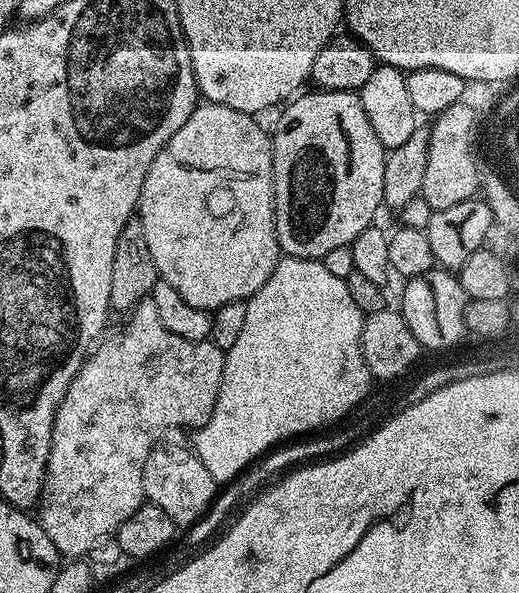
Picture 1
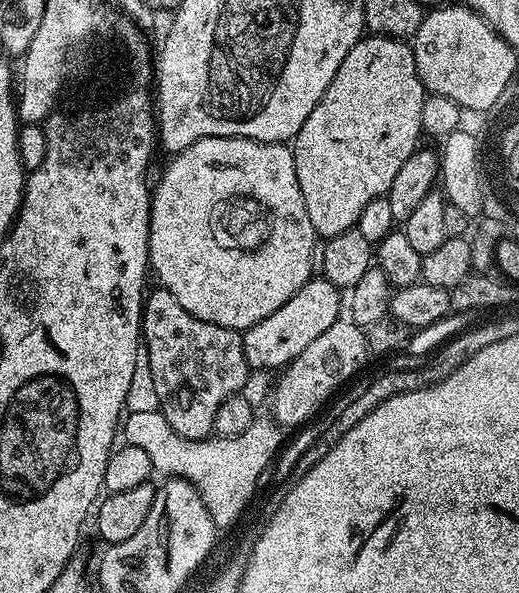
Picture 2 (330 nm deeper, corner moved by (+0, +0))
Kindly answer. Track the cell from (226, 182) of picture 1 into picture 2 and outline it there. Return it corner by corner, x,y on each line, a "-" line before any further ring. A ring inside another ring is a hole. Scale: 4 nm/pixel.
203,136
198,142
194,142
186,150
175,153
172,160
164,168
160,181
155,181
152,192
152,213
150,214
150,226
148,227
148,262
154,276
159,283
174,298
178,298
179,304
194,318
202,318
202,322
210,322
214,326
226,326
243,330
254,326
254,322
262,322
262,318
274,314
282,302
290,302
302,286
313,279
312,259
318,256
318,237
314,226
310,226
310,214
306,214
306,202
302,202
302,190
298,190
298,174
294,170
294,158
291,147
287,143
267,144
257,140
247,140
241,136

